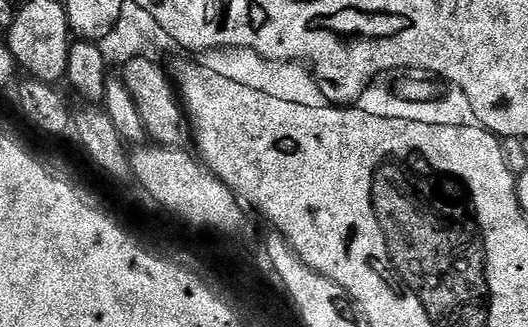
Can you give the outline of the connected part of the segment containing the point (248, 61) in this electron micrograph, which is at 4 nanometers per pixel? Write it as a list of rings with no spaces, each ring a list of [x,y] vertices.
[[[220,44],[220,60],[208,60],[196,50],[191,50],[186,58],[196,69],[209,72],[230,86],[244,88],[246,94],[268,96],[269,102],[293,104],[308,112],[360,112],[363,116],[372,116],[372,120],[400,120],[400,124],[461,128],[464,132],[496,136],[494,129],[481,119],[478,102],[468,93],[468,88],[435,68],[406,64],[381,69],[369,76],[357,96],[341,101],[328,96],[326,82],[317,72],[318,65],[304,57],[269,56],[245,44]]]

